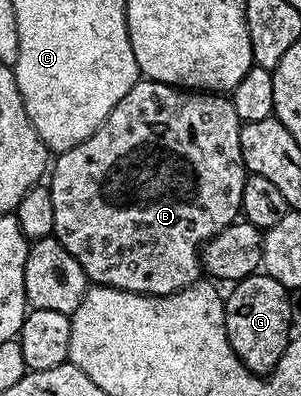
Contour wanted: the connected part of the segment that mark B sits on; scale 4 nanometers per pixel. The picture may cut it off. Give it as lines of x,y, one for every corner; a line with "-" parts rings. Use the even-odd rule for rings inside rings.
139,80
136,85
128,92
128,96
124,96
124,100
120,100
120,104
116,104
116,108
112,108
112,112
108,112
108,116
104,120
104,124
100,124
100,128
96,128
96,132
92,132
92,136
88,136
88,140
84,140
80,144
76,144
72,148
61,151
57,155
58,158
53,159
52,169
48,174
48,185
50,195
52,196
52,205
56,211
56,224
54,225
53,237
60,240
60,244
64,244
64,248
68,248
68,252
72,252
72,256
76,256
76,260
80,264
80,268
84,268
87,279
91,283
99,286
111,286
112,288
120,288
128,292
136,292
137,294
151,294
152,296
164,296
172,292
180,292
184,288
188,288
193,282
199,281
200,275
203,273
201,249
209,242
210,238
216,236
225,226
232,225
239,217
242,208
242,197
244,196
244,184
246,183
247,168
244,164
244,156
240,152
240,128
242,121
236,116
236,108
230,102
229,97
223,96
218,92
195,92
193,90
184,90
176,86
169,86
167,82
152,82
149,80

